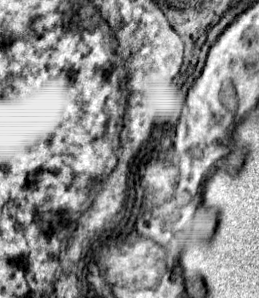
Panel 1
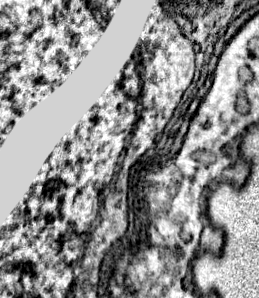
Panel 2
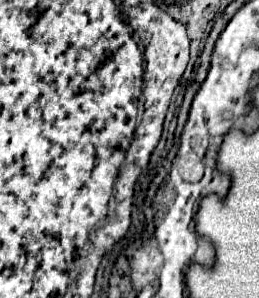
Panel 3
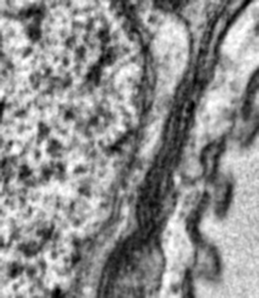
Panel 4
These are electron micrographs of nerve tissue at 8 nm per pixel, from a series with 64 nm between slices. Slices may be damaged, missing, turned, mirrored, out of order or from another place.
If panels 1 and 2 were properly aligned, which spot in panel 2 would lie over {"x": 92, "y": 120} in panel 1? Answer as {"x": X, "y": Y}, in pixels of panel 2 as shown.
{"x": 104, "y": 126}

